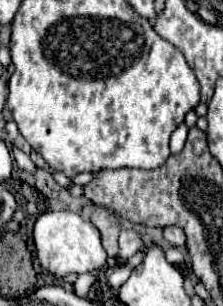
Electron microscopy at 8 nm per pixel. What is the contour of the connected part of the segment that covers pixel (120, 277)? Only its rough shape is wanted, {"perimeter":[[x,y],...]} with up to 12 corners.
{"perimeter":[[119,266],[107,276],[111,288],[121,288],[131,276],[129,266]]}

